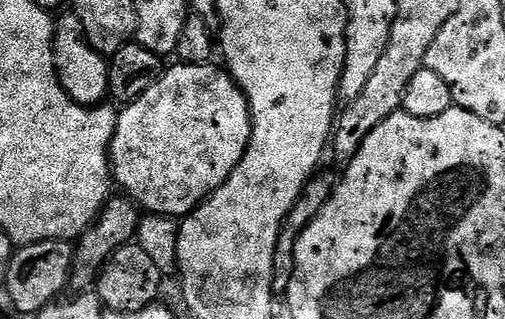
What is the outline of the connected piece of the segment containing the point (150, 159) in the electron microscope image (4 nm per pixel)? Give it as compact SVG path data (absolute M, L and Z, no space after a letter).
M176 64L162 73L161 79L155 84L151 84L151 88L147 88L147 92L143 92L143 96L139 96L134 102L128 103L117 115L117 127L115 128L115 136L109 145L109 168L111 178L114 183L117 182L122 186L124 193L128 195L132 201L136 202L142 211L150 214L164 214L166 218L174 220L180 219L186 214L192 214L214 190L218 190L225 181L231 176L231 172L239 164L239 160L243 156L243 152L249 143L249 137L253 131L251 124L251 112L249 111L249 101L245 99L245 93L237 87L237 82L229 75L229 71L220 65L206 64L204 66L191 66L188 64Z

